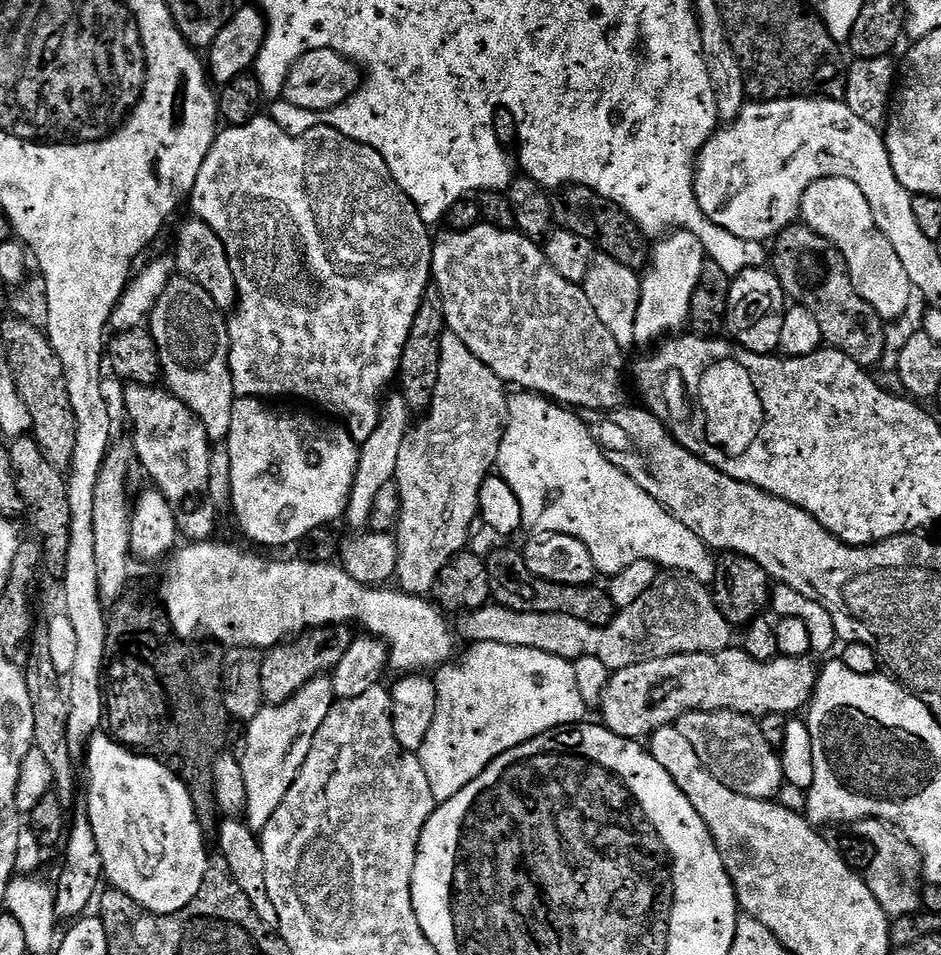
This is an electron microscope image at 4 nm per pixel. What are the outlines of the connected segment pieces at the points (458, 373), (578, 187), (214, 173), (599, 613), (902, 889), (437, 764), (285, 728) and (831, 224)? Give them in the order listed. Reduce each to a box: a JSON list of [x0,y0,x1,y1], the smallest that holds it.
[[394,330,508,597],[551,184,646,269],[190,114,433,440],[486,548,618,628],[854,818,922,916],[420,644,577,804],[238,675,333,830],[800,178,914,322]]

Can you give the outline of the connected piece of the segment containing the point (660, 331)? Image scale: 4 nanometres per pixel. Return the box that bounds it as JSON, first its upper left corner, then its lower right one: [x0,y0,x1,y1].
[634,230,706,342]

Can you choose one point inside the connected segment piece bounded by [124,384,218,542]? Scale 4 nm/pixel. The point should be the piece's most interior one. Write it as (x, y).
(172, 445)

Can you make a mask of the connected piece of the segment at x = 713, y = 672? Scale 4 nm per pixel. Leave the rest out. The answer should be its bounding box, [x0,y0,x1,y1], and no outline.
[598,646,818,741]

